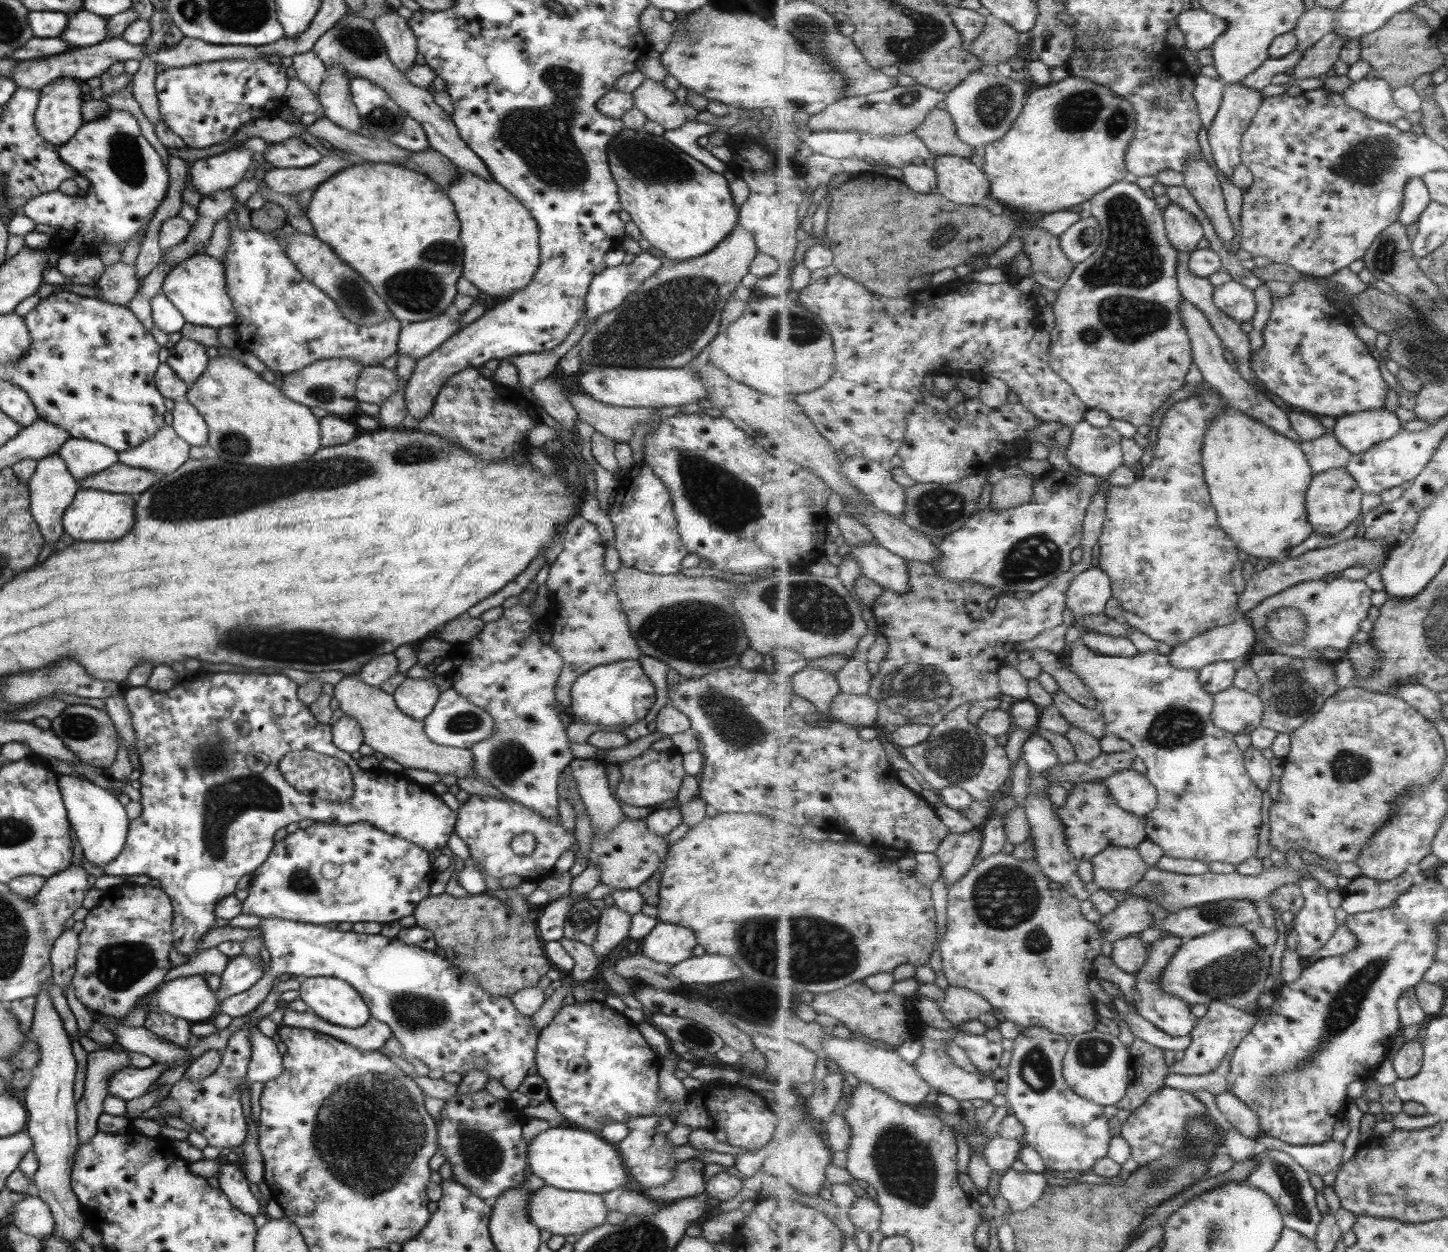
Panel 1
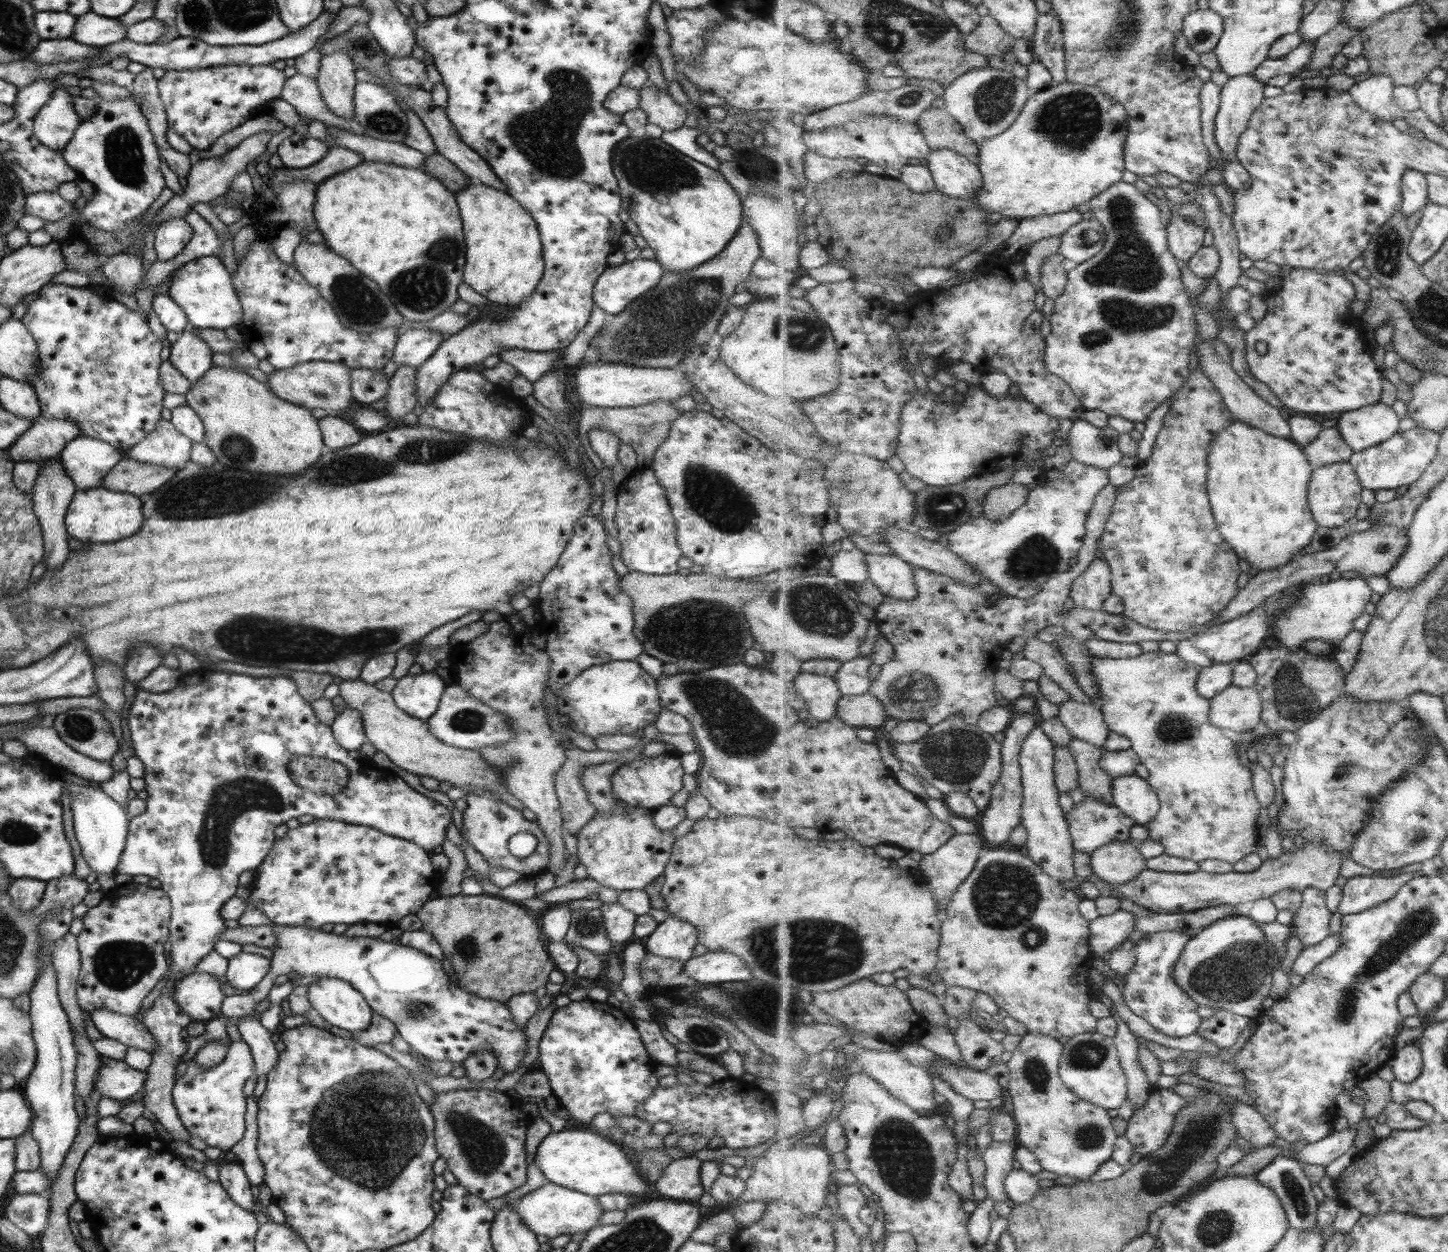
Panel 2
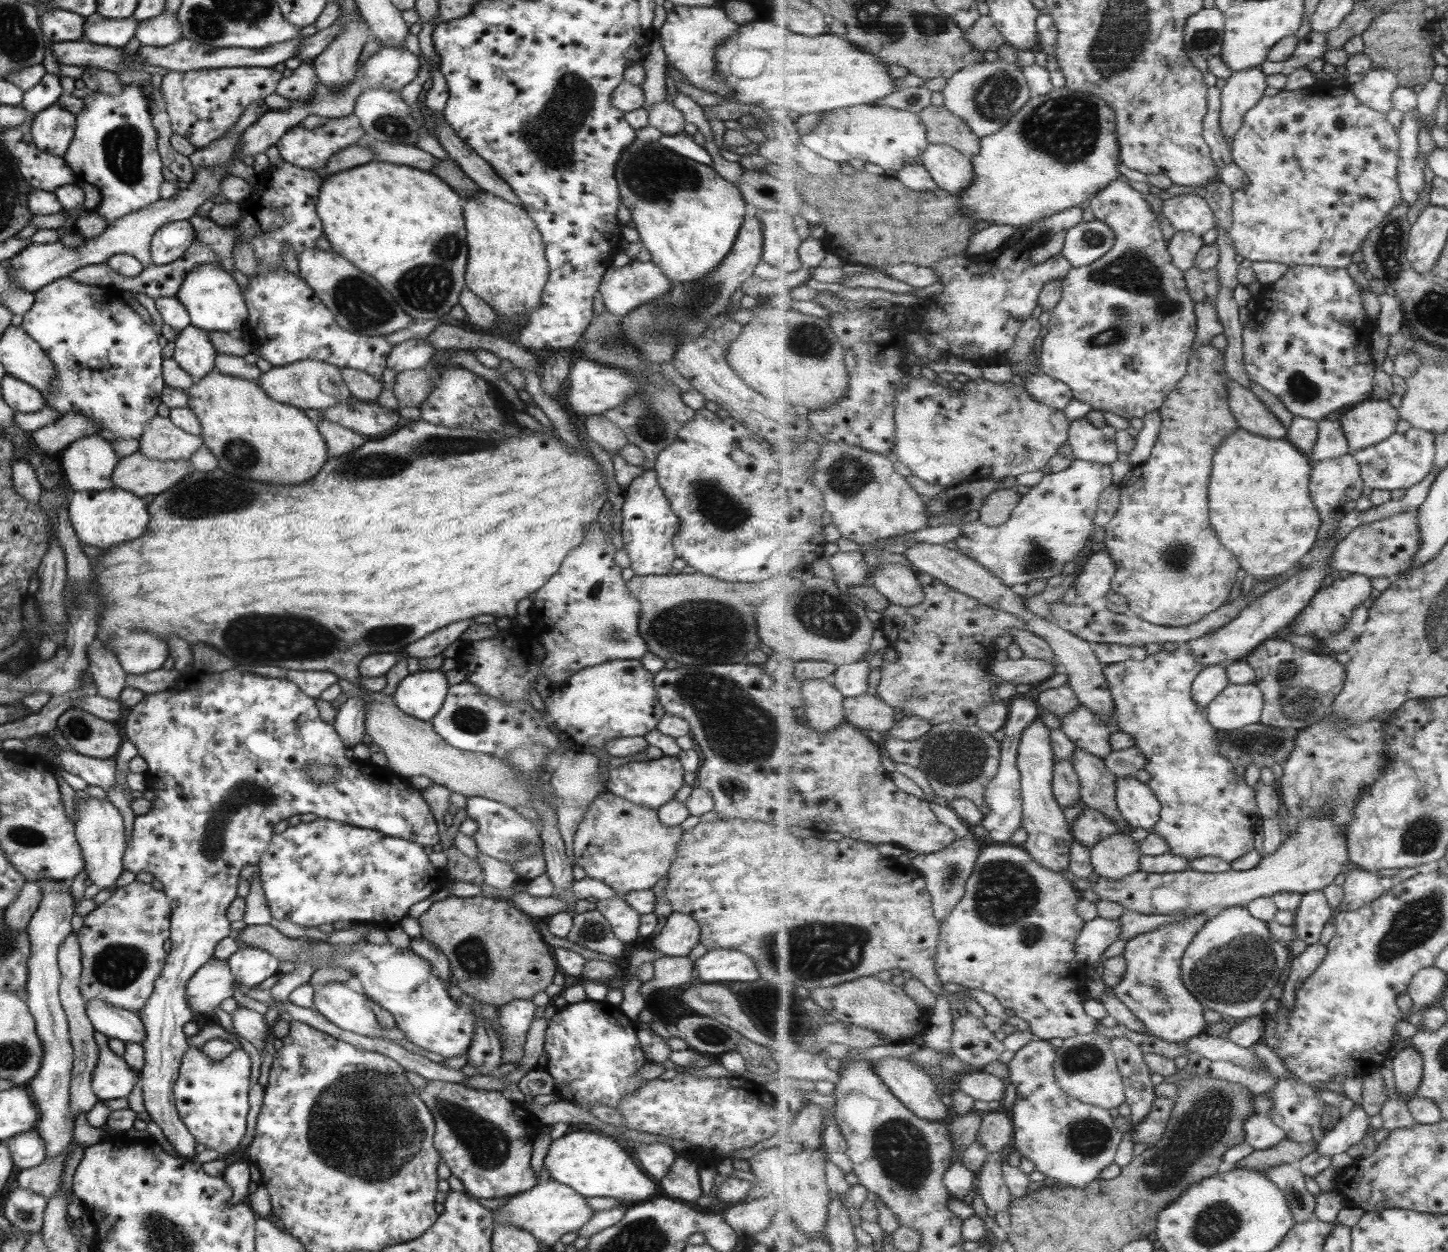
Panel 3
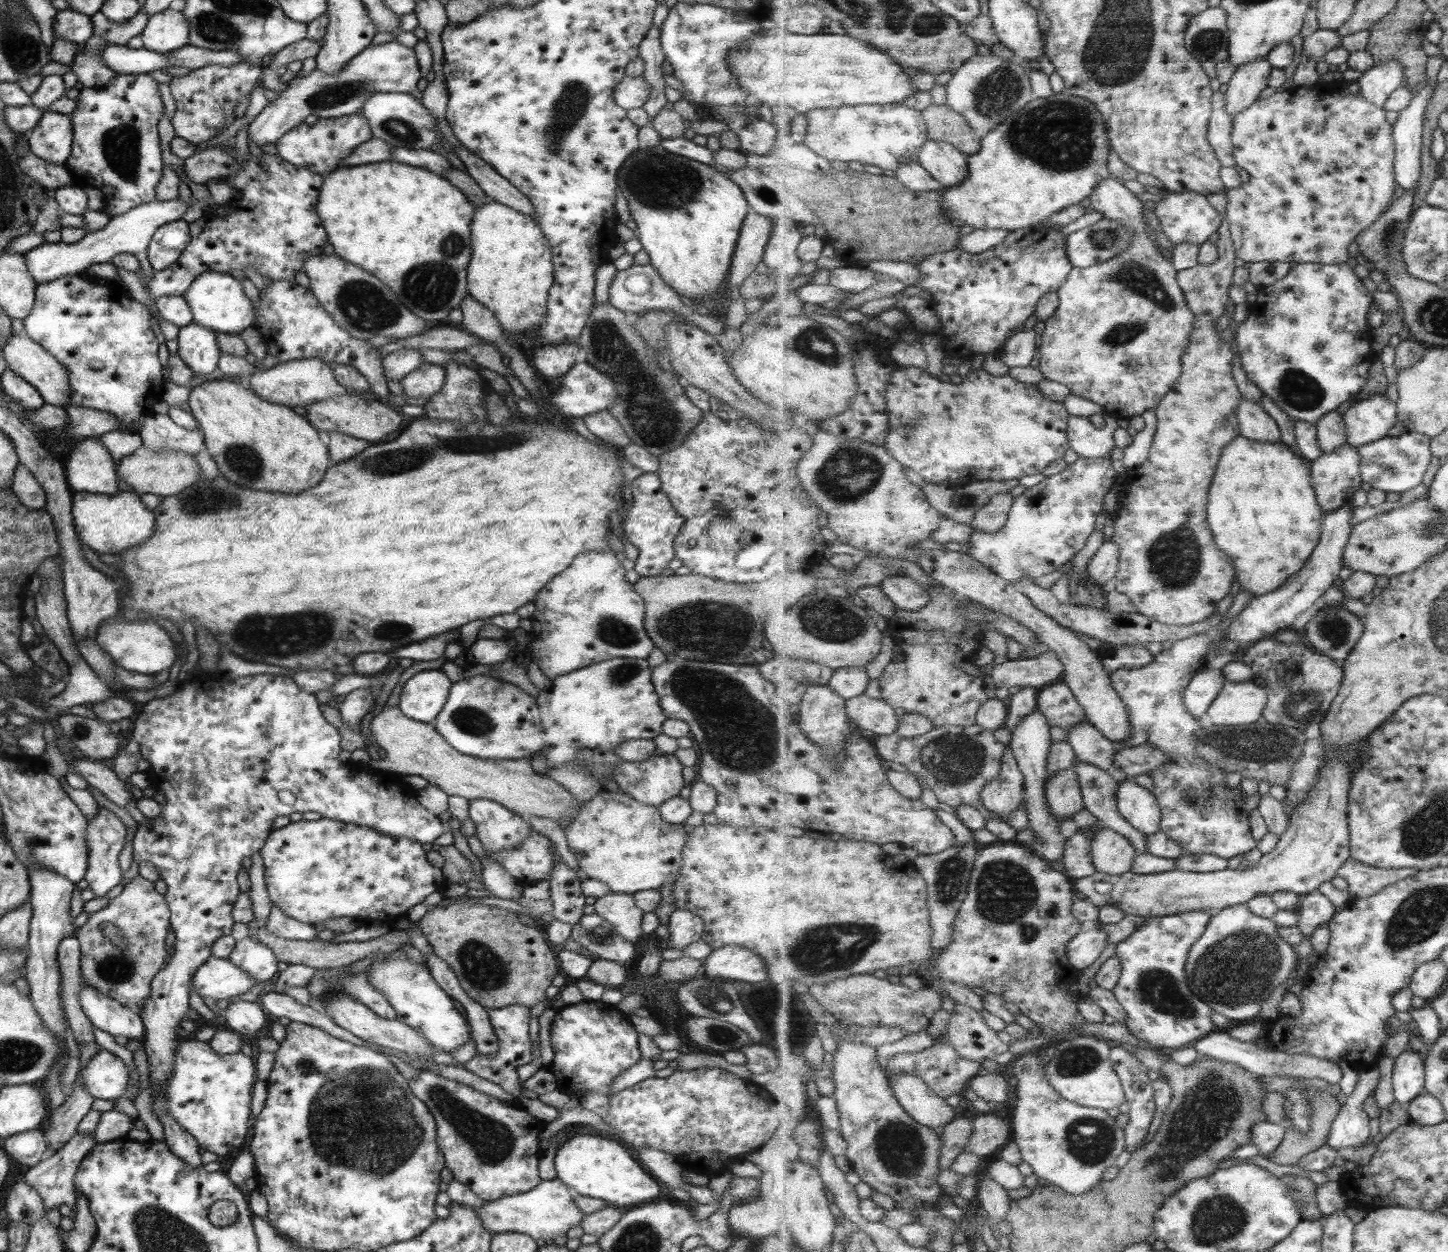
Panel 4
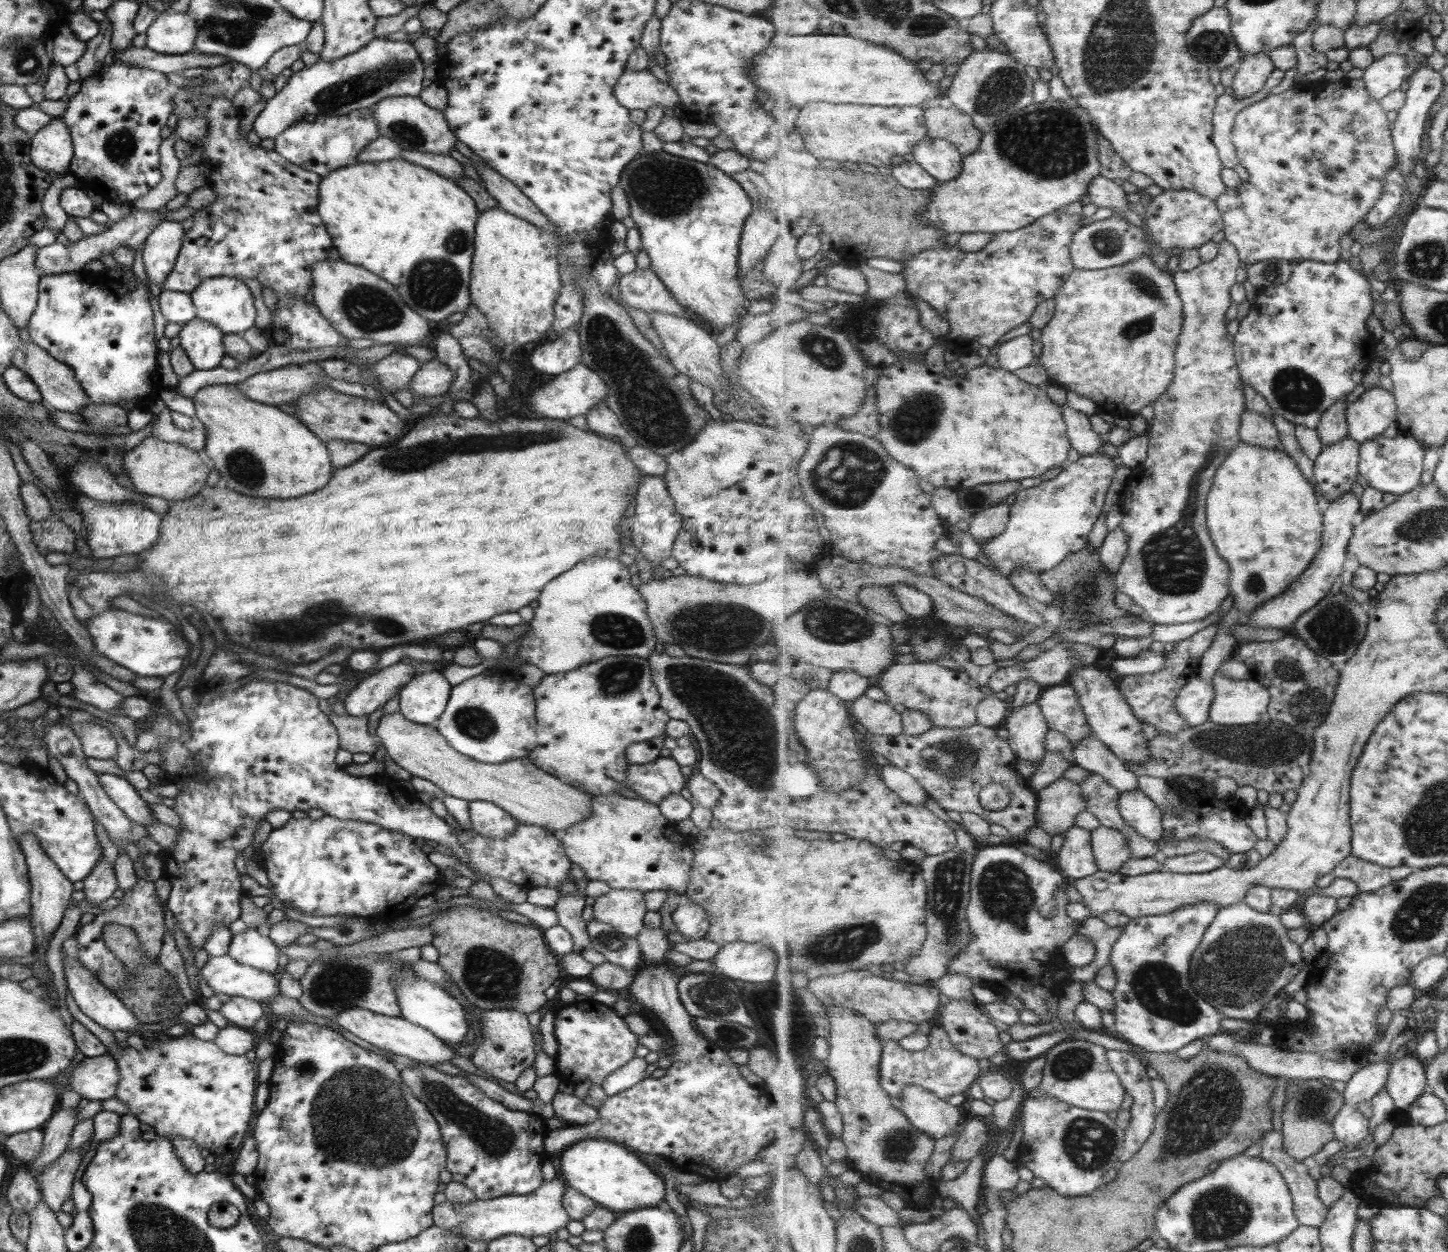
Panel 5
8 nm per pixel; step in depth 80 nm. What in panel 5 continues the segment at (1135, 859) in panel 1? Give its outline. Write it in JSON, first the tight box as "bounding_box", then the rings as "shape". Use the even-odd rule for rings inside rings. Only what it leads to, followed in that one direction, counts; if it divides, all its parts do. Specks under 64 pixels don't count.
{"bounding_box":[1092,825,1132,873],"shape":[[[1105,825],[1092,830],[1092,847],[1103,871],[1119,873],[1132,857],[1128,838],[1120,830]]]}

